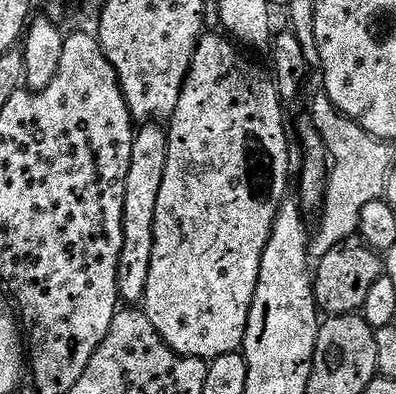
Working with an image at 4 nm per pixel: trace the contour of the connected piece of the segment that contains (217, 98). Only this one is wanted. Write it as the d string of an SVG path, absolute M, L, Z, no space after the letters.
M205 32L194 51L190 71L184 80L178 107L173 111L167 126L168 154L166 155L166 175L162 175L162 187L158 190L158 207L154 207L154 251L150 255L150 279L146 279L146 291L142 311L154 323L158 335L181 357L199 357L207 363L218 355L235 353L243 346L250 307L254 291L258 287L258 267L262 267L262 251L270 239L274 219L280 210L280 202L288 191L288 133L284 130L284 109L275 80L264 73L252 61L247 61L241 50L227 36L219 32Z

